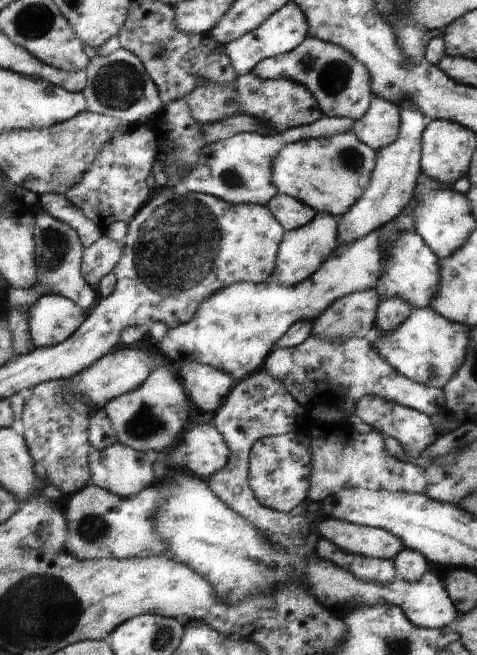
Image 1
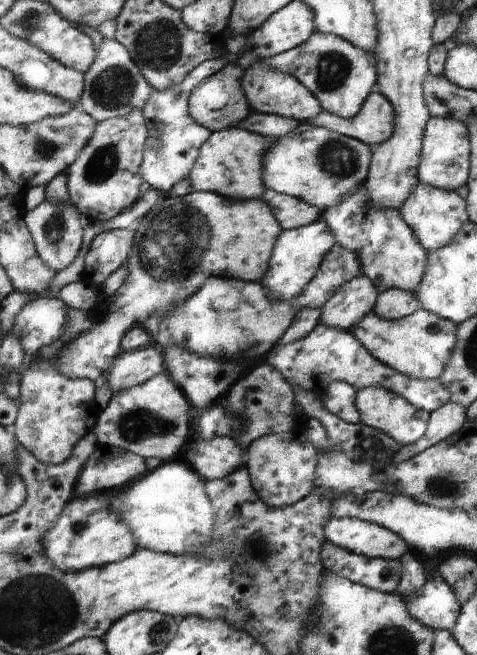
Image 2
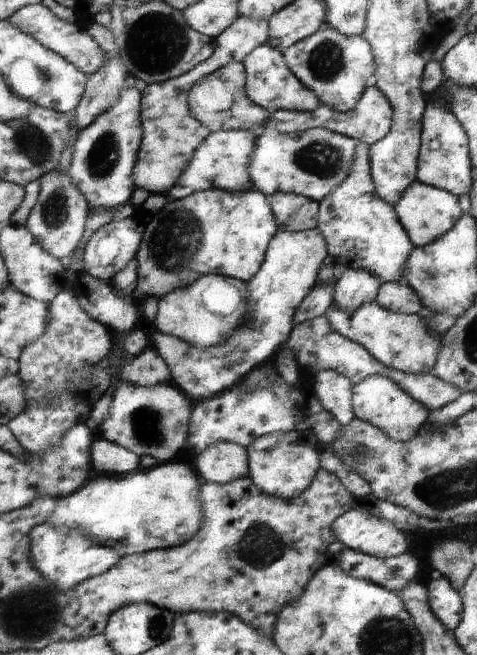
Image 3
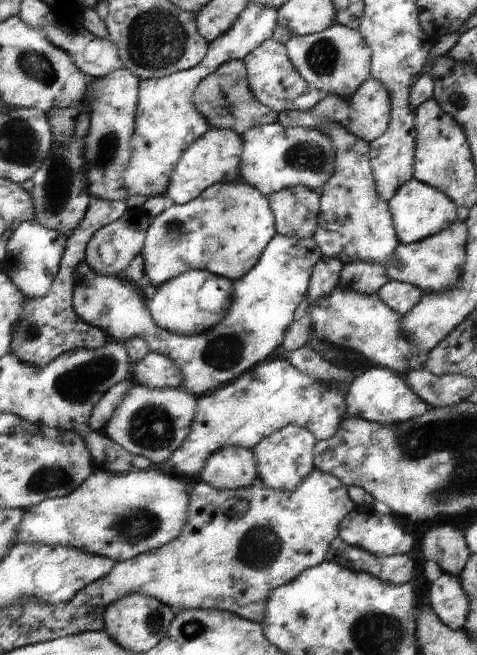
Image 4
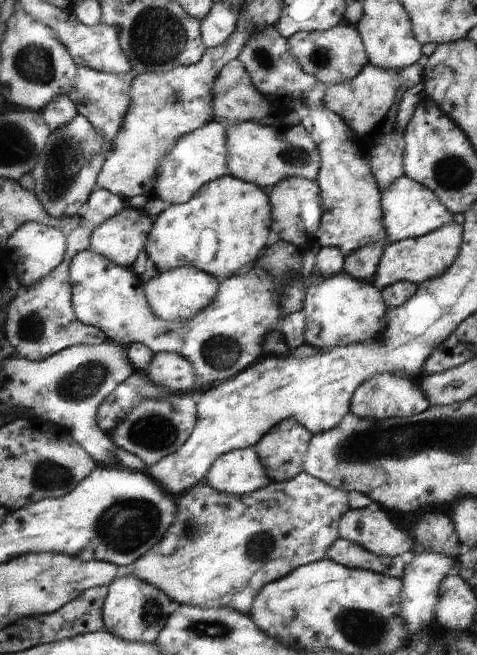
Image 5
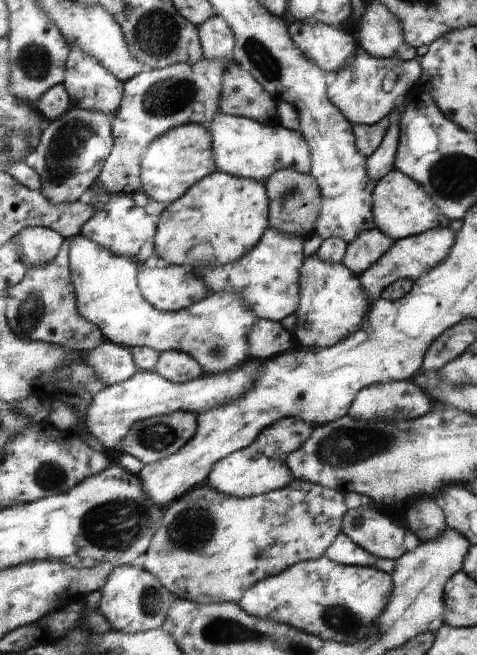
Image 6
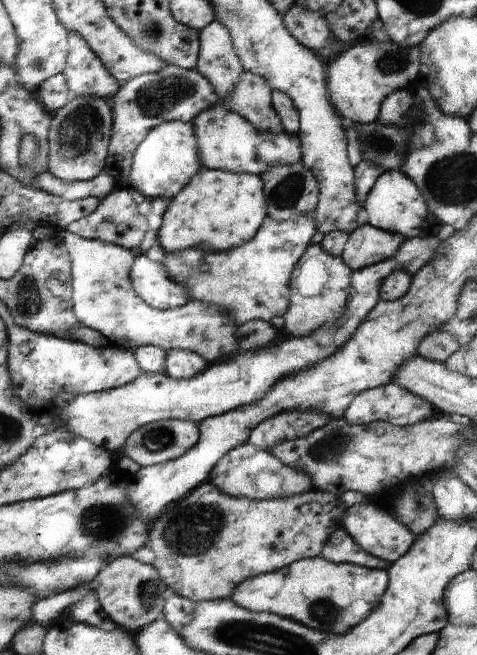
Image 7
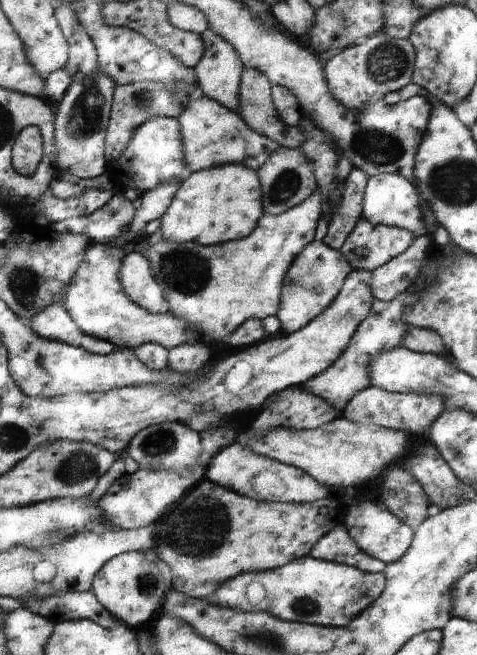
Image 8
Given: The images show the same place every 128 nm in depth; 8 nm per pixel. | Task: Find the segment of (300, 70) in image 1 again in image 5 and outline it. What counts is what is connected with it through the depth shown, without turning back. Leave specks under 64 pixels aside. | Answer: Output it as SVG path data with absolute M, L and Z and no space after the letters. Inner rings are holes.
M339 24L329 28L328 31L300 31L288 39L305 72L327 85L342 84L342 82L356 79L369 63L369 56L365 52L361 34L351 25Z

